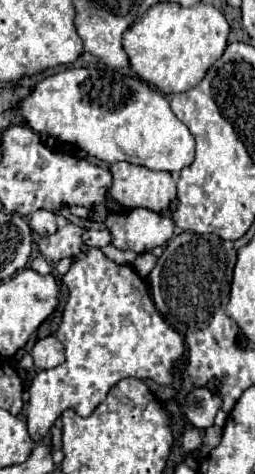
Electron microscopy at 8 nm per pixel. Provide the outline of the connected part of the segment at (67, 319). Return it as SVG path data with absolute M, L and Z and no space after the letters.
M67 224L65 228L57 230L51 236L41 238L41 242L39 242L41 254L51 262L59 262L65 256L75 256L77 260L73 262L69 272L63 276L63 282L69 288L69 300L63 310L63 320L59 324L59 330L55 332L55 336L65 346L65 362L51 370L41 370L31 380L31 386L29 386L31 400L27 406L27 432L33 442L41 442L45 438L45 434L51 430L53 422L67 408L73 408L79 416L89 416L105 400L111 386L115 386L121 378L127 378L127 376L143 378L143 380L151 378L157 384L165 384L165 386L171 384L173 382L171 370L185 352L181 334L177 334L161 318L161 314L157 312L157 308L149 296L147 284L139 278L139 274L131 266L115 264L113 260L105 258L99 248L89 248L87 254L81 254L81 250L79 250L83 246L81 234L83 234L83 228L79 228L75 224Z

